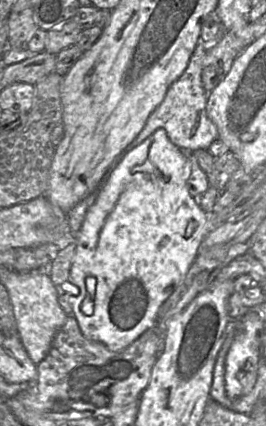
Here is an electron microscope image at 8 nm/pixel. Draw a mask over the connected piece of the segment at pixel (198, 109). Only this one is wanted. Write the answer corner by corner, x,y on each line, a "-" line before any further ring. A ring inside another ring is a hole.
201,37
193,51
183,74
171,84
162,103
149,116
144,128
134,141
116,158
110,169
114,169
120,160
132,149
140,145
151,136
157,129
165,129
170,141
179,149
193,153
196,150
207,150
209,146
218,139
218,130
210,120
206,112
208,94
203,87
201,72
206,49

